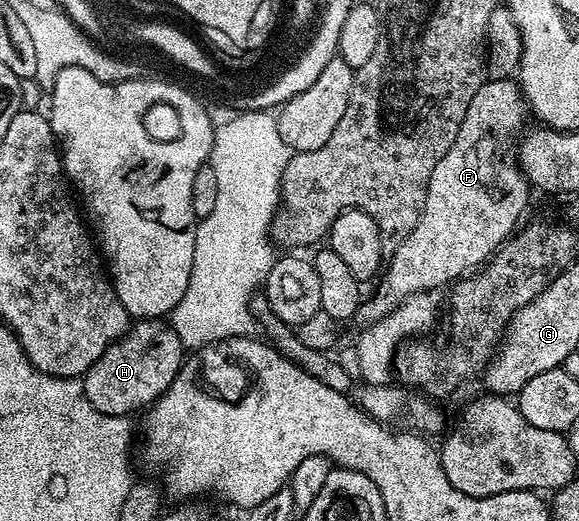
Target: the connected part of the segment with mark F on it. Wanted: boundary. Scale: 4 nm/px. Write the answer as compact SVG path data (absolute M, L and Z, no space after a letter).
M487 78L480 89L476 89L476 97L472 97L472 105L468 105L464 121L460 121L460 133L456 133L456 141L452 141L448 153L444 153L444 157L436 161L436 169L432 169L432 181L428 181L428 197L424 197L424 209L420 213L420 221L416 221L416 229L412 229L412 233L408 233L394 254L389 256L388 266L380 275L382 284L378 287L378 295L371 299L369 296L358 306L357 322L360 321L362 325L376 323L386 314L392 313L408 296L421 291L434 293L437 287L445 288L453 284L467 273L481 268L515 234L519 226L518 218L525 213L530 203L532 188L517 162L506 163L506 158L509 155L511 158L512 144L519 132L527 126L526 115L528 119L522 88L513 78Z

